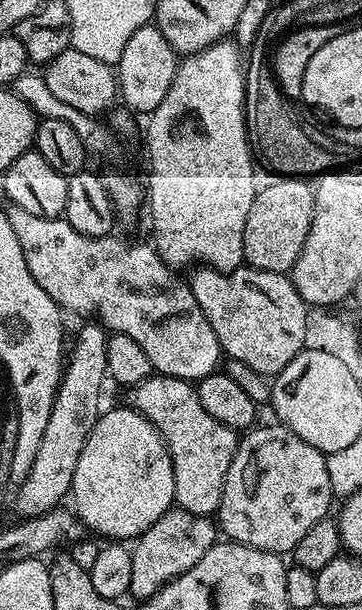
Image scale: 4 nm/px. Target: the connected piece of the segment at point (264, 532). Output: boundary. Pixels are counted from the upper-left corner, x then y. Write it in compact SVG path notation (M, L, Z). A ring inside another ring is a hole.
M259 424L239 440L238 450L224 479L216 521L221 532L225 536L226 533L230 536L227 538L231 542L260 551L286 555L294 550L300 539L304 539L307 531L312 531L312 527L316 527L316 523L327 520L329 513L326 512L330 509L330 501L335 500L335 495L332 483L328 483L326 454L312 447L312 443L304 443L300 435L296 435L285 425L273 424L262 426Z

